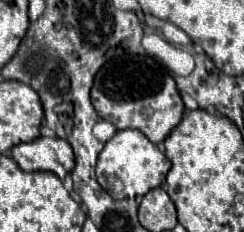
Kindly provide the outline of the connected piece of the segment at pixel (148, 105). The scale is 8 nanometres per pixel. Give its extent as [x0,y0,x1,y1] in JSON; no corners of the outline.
[91,55,183,143]

